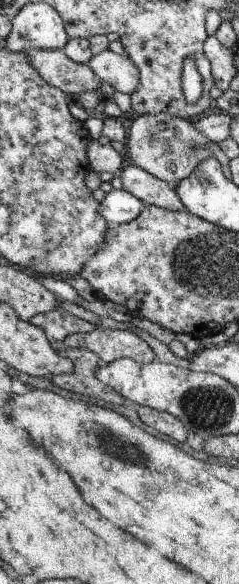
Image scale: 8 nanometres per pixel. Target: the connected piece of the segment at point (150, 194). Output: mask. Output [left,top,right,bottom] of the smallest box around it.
[118,162,186,211]

